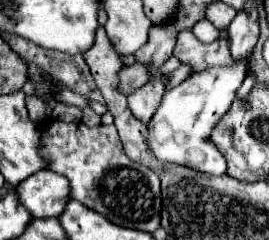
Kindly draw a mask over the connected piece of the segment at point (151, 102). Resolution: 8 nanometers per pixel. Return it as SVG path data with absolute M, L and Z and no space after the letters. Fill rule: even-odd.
M152 76L152 80L146 86L142 86L140 90L136 90L134 94L128 96L132 114L138 120L142 120L144 124L148 124L148 120L152 120L152 116L156 114L156 108L160 106L162 94L164 94L164 86L162 86L160 78Z

